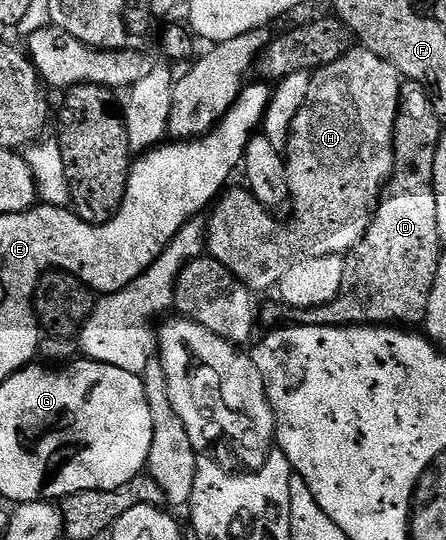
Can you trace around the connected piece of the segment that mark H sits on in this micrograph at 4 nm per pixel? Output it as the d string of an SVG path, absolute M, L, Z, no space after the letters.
M353 48L333 63L316 70L310 80L306 104L302 104L294 116L286 151L290 210L296 213L296 219L289 226L283 226L272 219L275 217L251 190L229 189L211 207L212 219L209 217L206 222L207 253L221 262L236 277L237 282L253 292L259 292L271 286L272 289L279 287L284 269L298 258L331 254L343 256L352 250L372 223L372 211L380 202L380 195L384 193L388 178L392 175L392 137L396 113L400 111L401 85L400 75L389 62L363 48Z

